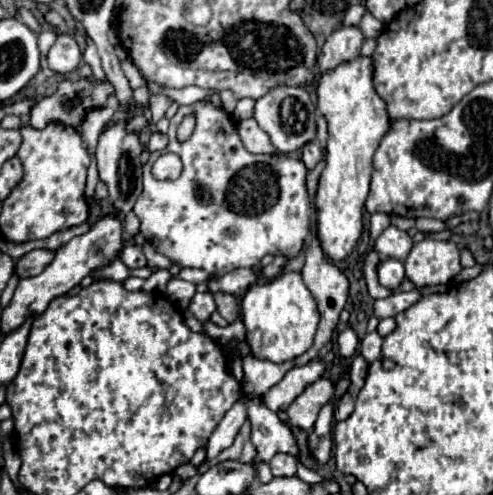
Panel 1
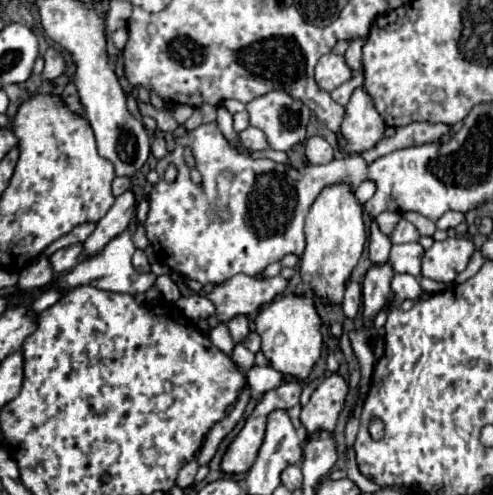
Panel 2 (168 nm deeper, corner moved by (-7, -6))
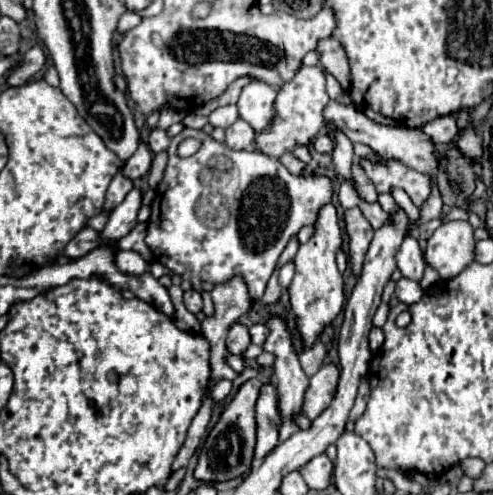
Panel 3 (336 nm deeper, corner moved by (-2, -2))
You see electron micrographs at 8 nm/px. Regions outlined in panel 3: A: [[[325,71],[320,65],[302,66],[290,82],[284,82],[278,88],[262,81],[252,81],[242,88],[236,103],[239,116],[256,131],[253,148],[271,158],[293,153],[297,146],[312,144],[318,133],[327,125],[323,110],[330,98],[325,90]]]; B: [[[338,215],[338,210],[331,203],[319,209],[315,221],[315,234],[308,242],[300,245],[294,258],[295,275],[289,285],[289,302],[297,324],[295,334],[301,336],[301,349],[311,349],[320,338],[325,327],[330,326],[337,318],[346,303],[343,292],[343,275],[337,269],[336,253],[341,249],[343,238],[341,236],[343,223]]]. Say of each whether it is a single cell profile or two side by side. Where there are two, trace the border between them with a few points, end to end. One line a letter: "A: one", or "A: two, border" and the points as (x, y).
A: two, border (277, 88), (273, 103), (273, 116), (265, 128), (256, 132)
B: one

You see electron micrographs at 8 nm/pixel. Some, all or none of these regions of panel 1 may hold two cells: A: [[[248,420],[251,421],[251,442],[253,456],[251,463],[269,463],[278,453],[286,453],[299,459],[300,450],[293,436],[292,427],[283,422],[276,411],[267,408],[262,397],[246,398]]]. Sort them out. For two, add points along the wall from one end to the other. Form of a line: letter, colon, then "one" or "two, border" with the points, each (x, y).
A: one

